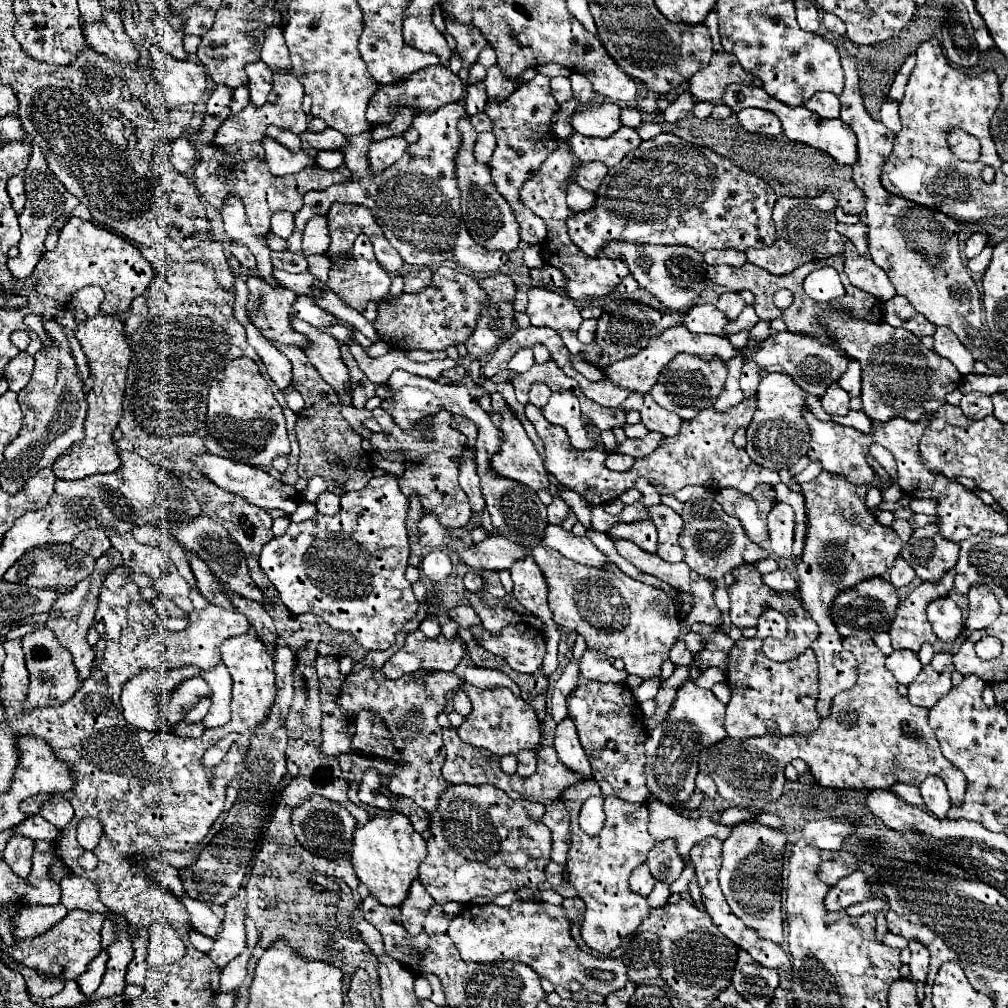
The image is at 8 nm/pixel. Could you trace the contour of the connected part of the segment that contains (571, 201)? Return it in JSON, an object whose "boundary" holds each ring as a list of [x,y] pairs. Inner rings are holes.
{"boundary":[[[575,182],[569,184],[567,188],[567,204],[571,210],[589,210],[593,206],[595,194],[583,190],[581,186],[577,186]]]}

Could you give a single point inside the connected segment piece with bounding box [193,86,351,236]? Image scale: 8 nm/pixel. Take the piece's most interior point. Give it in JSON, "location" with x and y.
{"location":[217,175]}

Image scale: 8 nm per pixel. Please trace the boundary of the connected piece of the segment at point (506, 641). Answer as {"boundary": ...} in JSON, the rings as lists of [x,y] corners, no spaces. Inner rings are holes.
{"boundary":[[[517,622],[507,626],[501,636],[491,636],[483,626],[473,628],[475,638],[491,654],[501,656],[513,670],[533,674],[547,652],[547,642],[541,630],[527,622]]]}

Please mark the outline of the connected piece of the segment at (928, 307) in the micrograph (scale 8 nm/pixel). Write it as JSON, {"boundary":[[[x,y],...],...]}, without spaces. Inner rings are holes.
{"boundary":[[[839,50],[839,54],[841,54],[843,70],[845,70],[845,90],[843,90],[843,96],[841,96],[841,120],[849,122],[849,126],[857,134],[857,156],[859,158],[853,166],[853,182],[867,196],[865,222],[869,226],[869,254],[871,254],[873,262],[887,272],[887,276],[889,276],[891,284],[895,286],[897,294],[905,296],[917,312],[923,312],[923,316],[927,320],[931,320],[935,326],[951,328],[957,334],[957,338],[961,340],[961,344],[973,354],[975,360],[985,362],[991,370],[1003,370],[1005,362],[1003,362],[1001,350],[995,344],[995,340],[991,338],[989,330],[985,330],[981,294],[975,286],[975,282],[971,280],[963,260],[961,260],[959,232],[963,228],[963,222],[959,222],[957,218],[951,218],[951,216],[947,216],[939,210],[931,210],[931,208],[915,204],[915,202],[903,202],[903,198],[893,196],[883,188],[883,184],[879,180],[879,174],[883,170],[883,162],[887,160],[887,154],[891,152],[893,134],[881,122],[873,120],[867,114],[867,110],[863,106],[863,100],[861,100],[861,94],[859,94],[859,78],[857,78],[857,68],[855,68],[853,56],[849,56],[845,50]]]}

